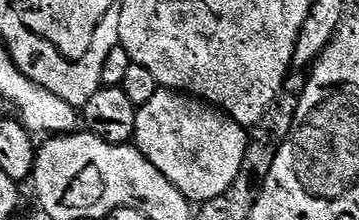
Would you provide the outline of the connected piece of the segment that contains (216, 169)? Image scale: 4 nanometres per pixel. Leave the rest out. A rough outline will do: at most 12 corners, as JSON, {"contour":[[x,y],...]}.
{"contour":[[164,87],[138,108],[136,148],[193,203],[235,183],[251,140]]}

